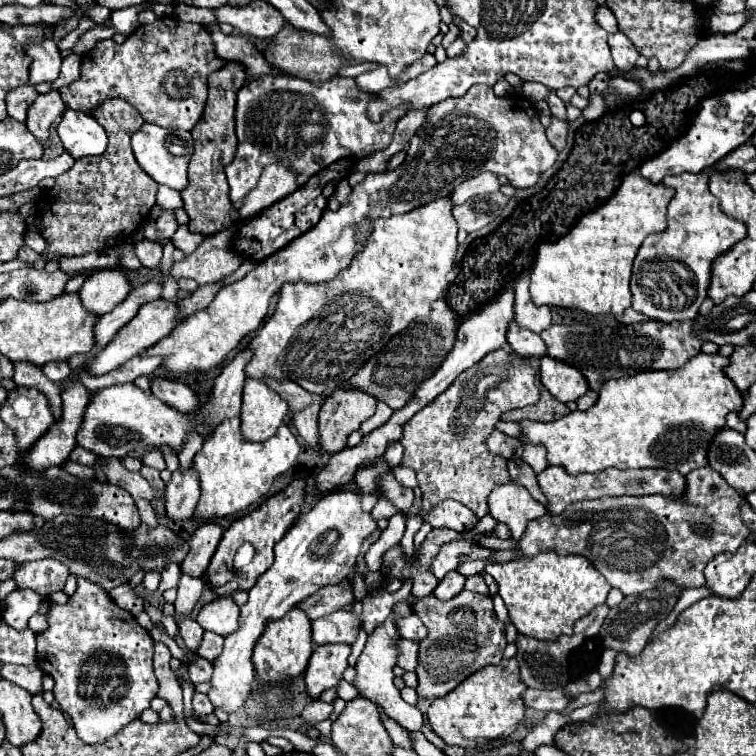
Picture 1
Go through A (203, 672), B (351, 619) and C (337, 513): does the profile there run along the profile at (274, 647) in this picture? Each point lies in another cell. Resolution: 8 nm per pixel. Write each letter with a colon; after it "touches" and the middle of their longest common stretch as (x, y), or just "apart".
A: apart
B: touches (311, 633)
C: touches (261, 633)

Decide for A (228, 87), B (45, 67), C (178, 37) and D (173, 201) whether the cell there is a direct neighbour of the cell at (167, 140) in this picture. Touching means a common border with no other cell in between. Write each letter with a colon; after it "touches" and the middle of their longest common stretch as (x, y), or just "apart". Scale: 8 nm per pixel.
A: touches (189, 160)
B: apart
C: touches (167, 127)
D: touches (170, 187)

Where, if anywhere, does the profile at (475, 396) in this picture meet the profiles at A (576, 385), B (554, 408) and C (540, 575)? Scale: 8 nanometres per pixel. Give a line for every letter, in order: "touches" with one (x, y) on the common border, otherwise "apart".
A: touches (539, 365)
B: touches (528, 404)
C: apart

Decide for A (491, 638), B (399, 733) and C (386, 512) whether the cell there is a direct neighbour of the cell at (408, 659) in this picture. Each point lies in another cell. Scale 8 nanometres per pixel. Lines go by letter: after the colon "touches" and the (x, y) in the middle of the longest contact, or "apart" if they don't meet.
A: touches (416, 656)
B: apart
C: apart

